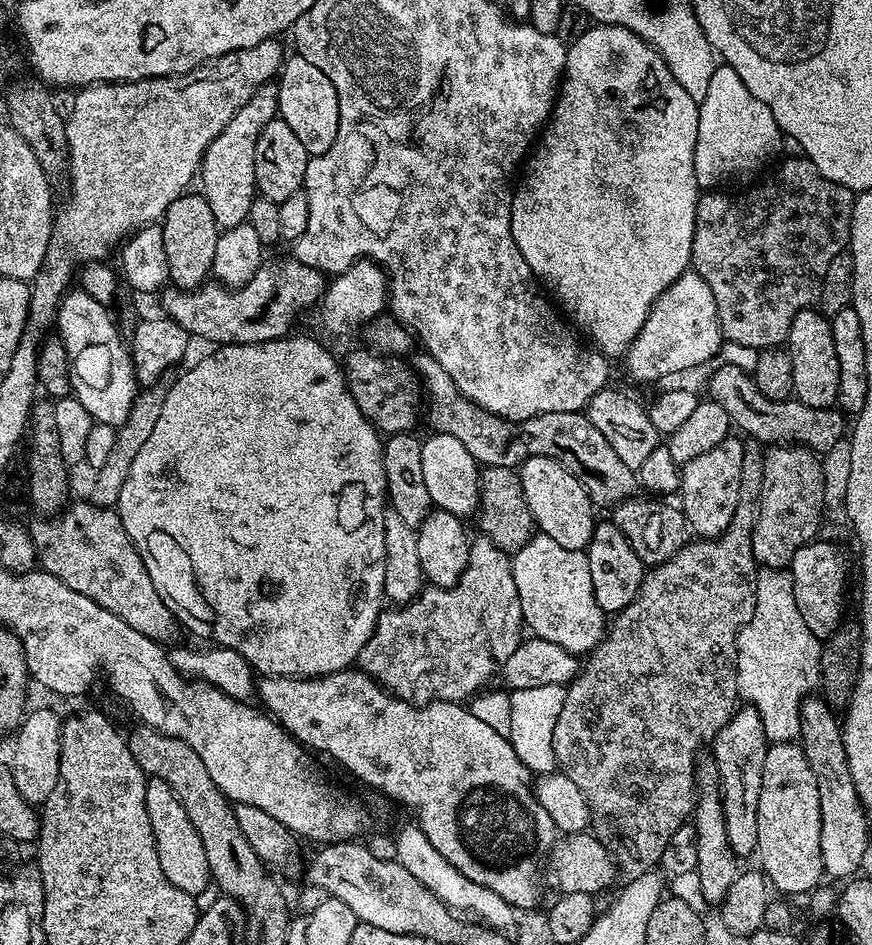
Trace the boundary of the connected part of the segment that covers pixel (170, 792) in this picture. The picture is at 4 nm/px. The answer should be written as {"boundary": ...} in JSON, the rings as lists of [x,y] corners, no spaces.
{"boundary":[[[149,779],[146,783],[146,814],[150,814],[150,826],[154,830],[154,842],[158,850],[158,862],[162,862],[162,874],[178,890],[199,897],[204,883],[209,883],[208,863],[206,862],[206,846],[202,846],[202,838],[198,838],[198,830],[190,822],[182,802],[178,802],[176,791],[166,782]]]}

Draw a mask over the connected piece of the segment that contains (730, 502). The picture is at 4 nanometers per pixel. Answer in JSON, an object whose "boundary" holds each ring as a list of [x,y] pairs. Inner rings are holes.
{"boundary":[[[730,434],[722,442],[706,450],[706,454],[698,454],[682,466],[678,504],[688,521],[689,529],[697,537],[720,536],[732,521],[732,515],[740,501],[743,453],[744,440],[735,440],[735,435]]]}

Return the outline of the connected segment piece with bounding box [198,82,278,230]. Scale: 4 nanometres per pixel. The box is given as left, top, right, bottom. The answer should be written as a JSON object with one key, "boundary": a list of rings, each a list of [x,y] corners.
{"boundary":[[[269,82],[252,95],[236,112],[236,117],[210,142],[200,161],[199,183],[204,183],[204,201],[214,213],[214,222],[222,230],[233,228],[247,221],[253,199],[258,196],[254,174],[254,154],[258,146],[258,134],[266,122],[277,119],[277,85]]]}

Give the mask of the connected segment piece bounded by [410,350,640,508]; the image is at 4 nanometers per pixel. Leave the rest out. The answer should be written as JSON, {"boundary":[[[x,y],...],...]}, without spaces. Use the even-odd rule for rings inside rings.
{"boundary":[[[427,350],[418,352],[411,357],[410,364],[422,381],[423,391],[428,391],[431,431],[458,438],[458,442],[462,442],[462,446],[470,450],[477,464],[489,468],[516,468],[530,458],[545,456],[554,458],[570,470],[582,482],[593,505],[597,507],[610,508],[637,495],[640,487],[635,469],[622,462],[610,442],[589,422],[585,413],[550,411],[525,420],[507,420],[466,399],[462,390],[454,386],[454,378],[450,378],[450,374],[446,374],[446,370],[438,366],[438,362]]]}

